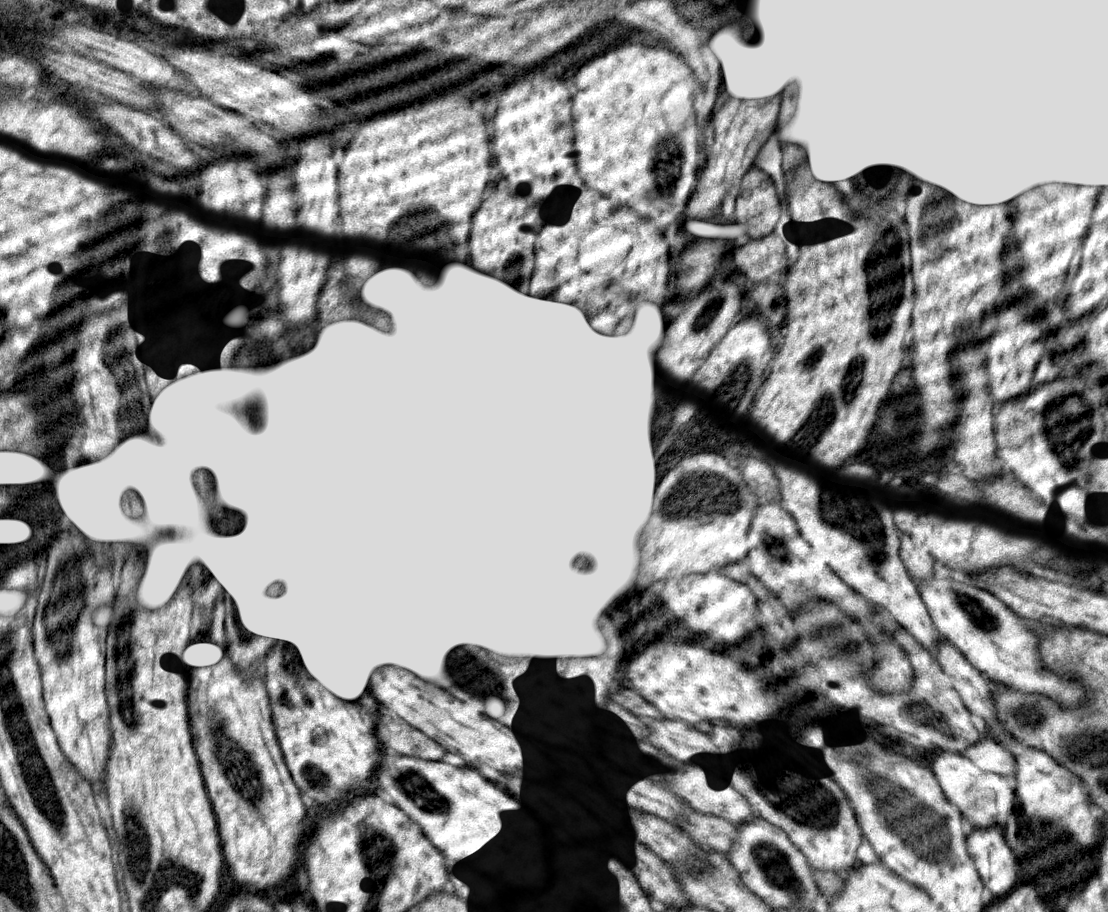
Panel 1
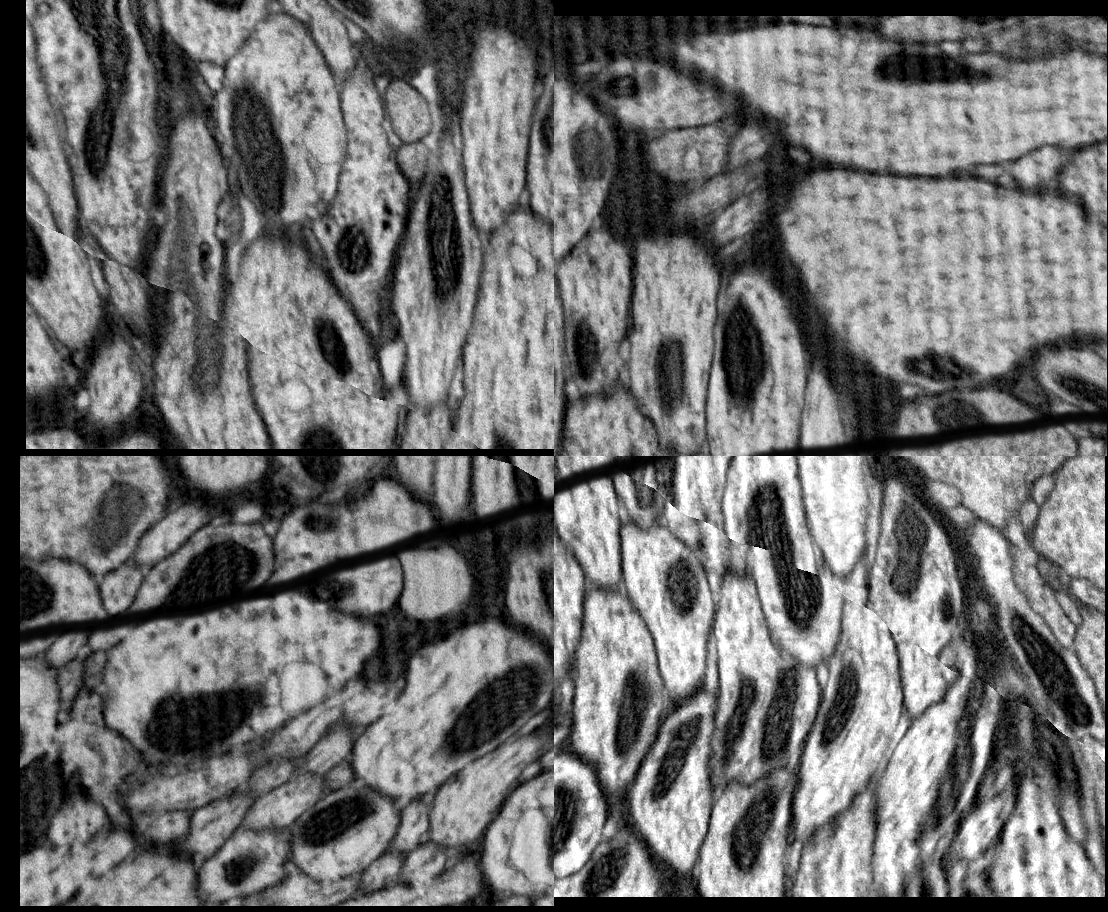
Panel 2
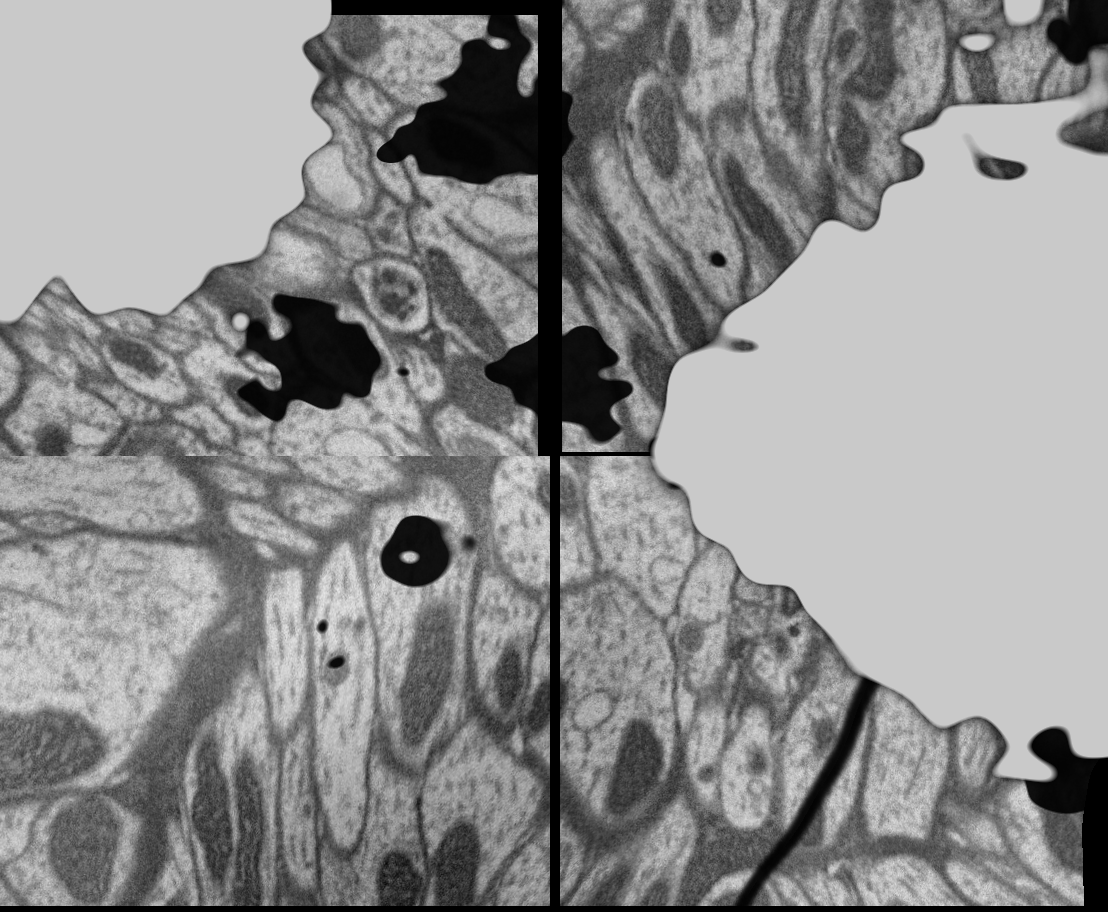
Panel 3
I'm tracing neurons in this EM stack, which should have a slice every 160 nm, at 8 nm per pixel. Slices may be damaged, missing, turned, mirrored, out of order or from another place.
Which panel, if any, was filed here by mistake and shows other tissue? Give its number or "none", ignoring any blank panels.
none

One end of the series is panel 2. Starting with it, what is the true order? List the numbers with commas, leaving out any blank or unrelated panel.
2, 3, 1

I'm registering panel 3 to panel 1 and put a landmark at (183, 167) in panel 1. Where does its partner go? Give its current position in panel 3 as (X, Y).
(234, 518)

